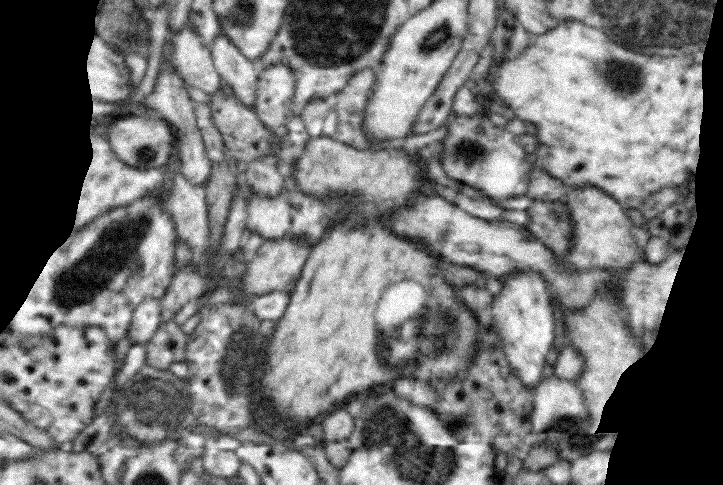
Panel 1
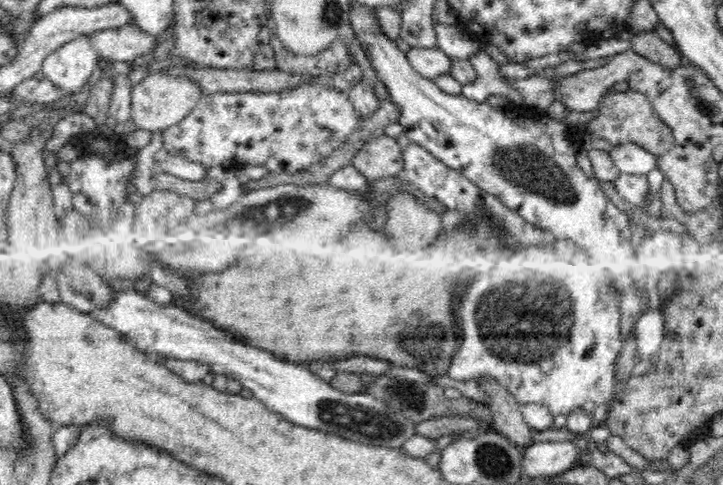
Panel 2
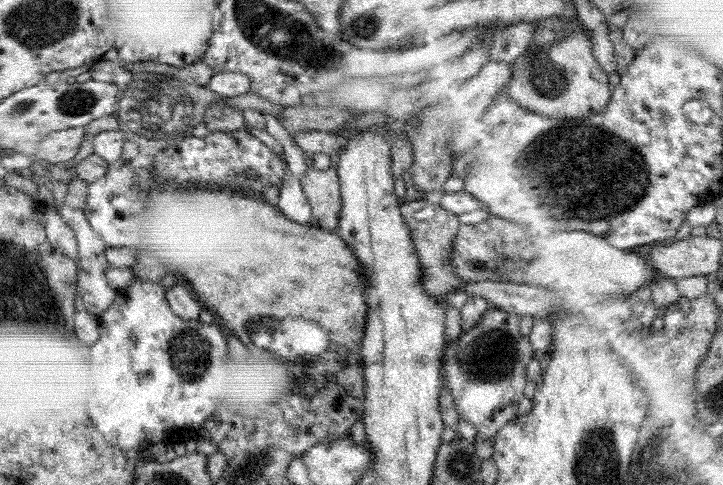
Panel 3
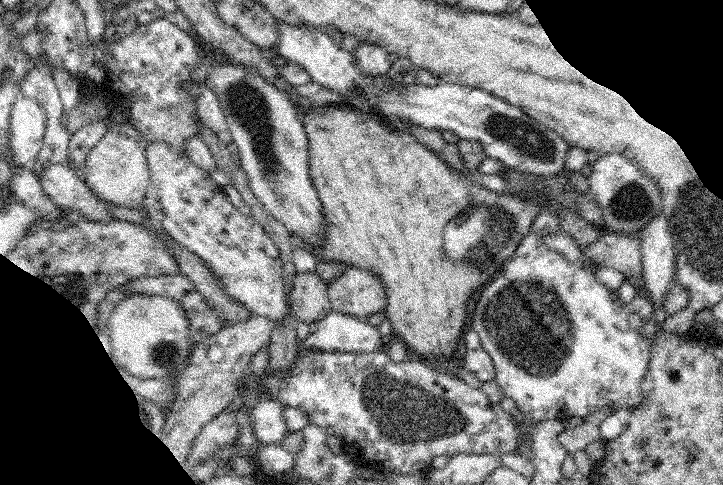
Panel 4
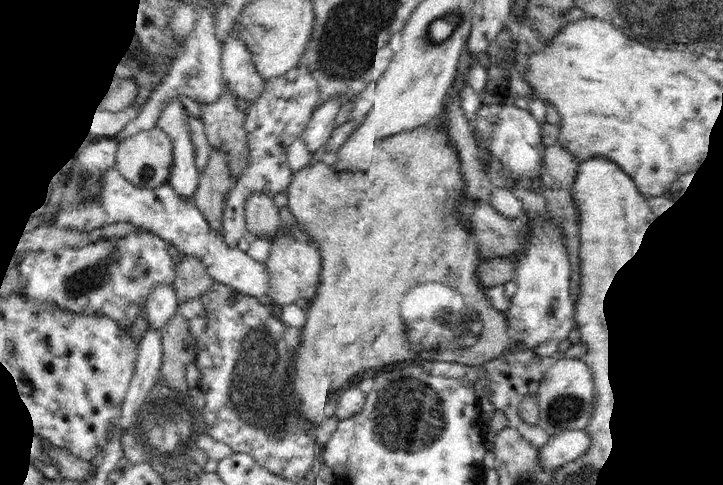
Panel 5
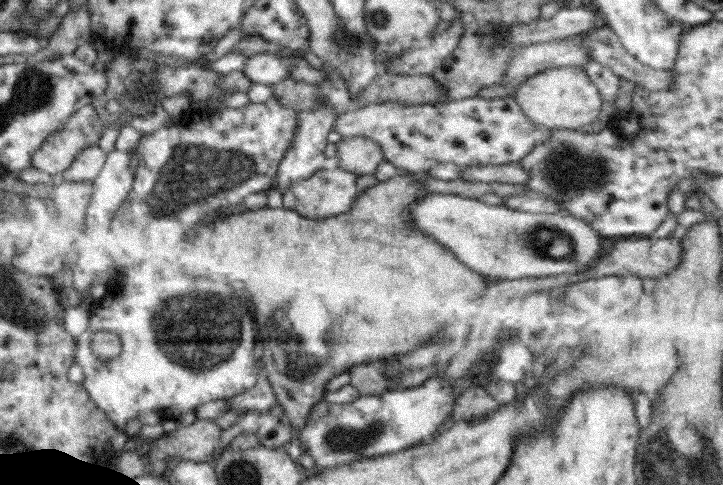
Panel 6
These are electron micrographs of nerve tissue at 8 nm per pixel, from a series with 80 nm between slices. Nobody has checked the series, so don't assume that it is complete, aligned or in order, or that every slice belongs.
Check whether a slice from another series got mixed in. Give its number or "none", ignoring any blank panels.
none

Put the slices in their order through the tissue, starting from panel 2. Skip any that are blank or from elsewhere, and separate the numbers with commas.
2, 4, 6, 5, 1, 3

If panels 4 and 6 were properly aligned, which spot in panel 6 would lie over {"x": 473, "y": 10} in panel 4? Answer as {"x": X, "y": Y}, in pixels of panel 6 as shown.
{"x": 502, "y": 481}

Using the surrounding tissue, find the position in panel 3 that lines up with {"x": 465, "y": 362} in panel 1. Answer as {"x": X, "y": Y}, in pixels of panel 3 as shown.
{"x": 287, "y": 404}

